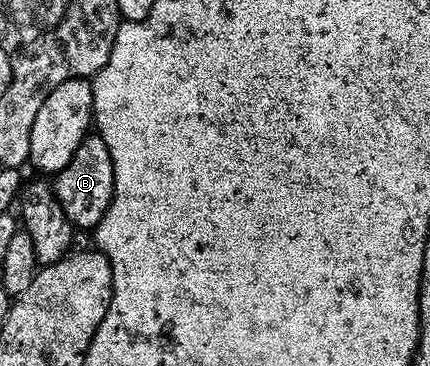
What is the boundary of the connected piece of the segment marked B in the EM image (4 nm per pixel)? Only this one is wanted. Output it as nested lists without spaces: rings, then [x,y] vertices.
[[[91,132],[81,140],[77,152],[73,152],[73,160],[65,164],[53,178],[55,199],[61,204],[65,216],[72,227],[90,231],[105,216],[113,196],[113,160],[109,148],[105,148],[105,140]]]

